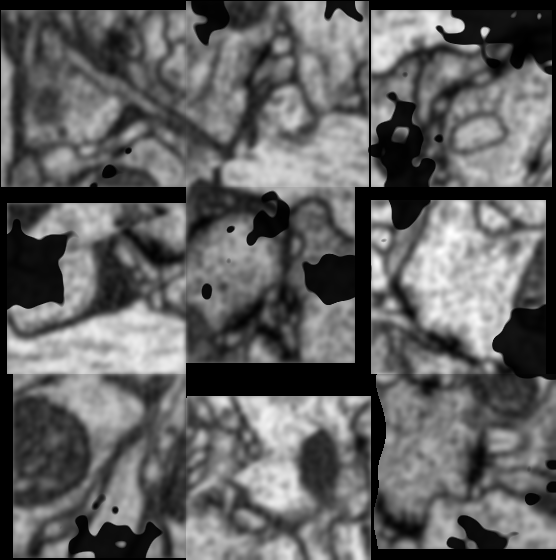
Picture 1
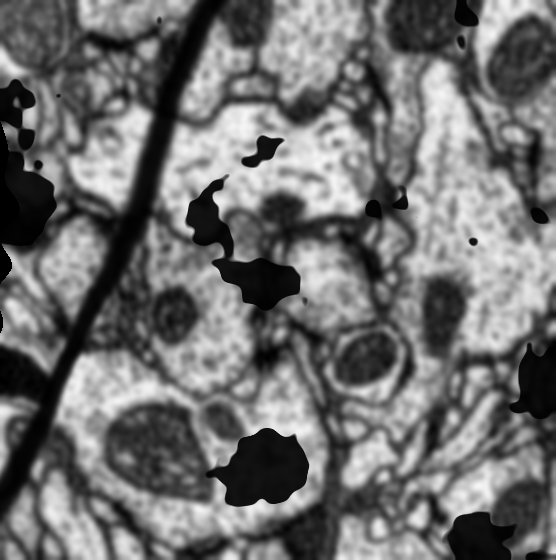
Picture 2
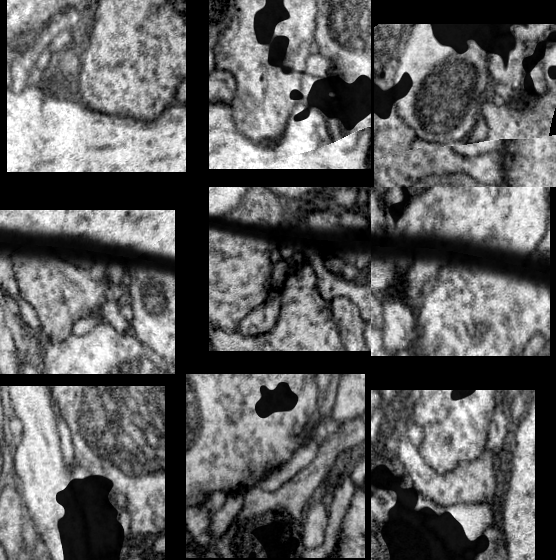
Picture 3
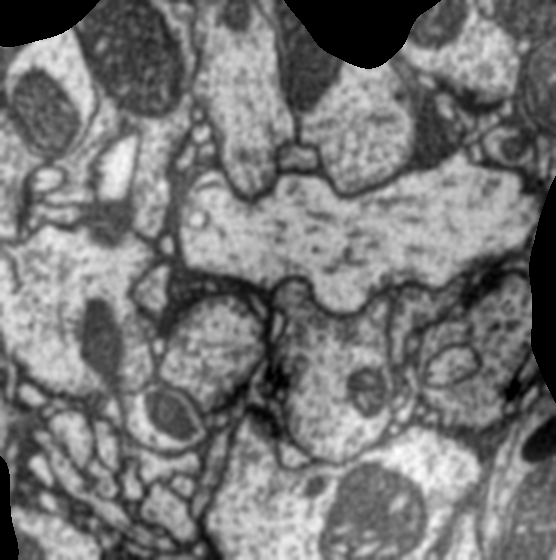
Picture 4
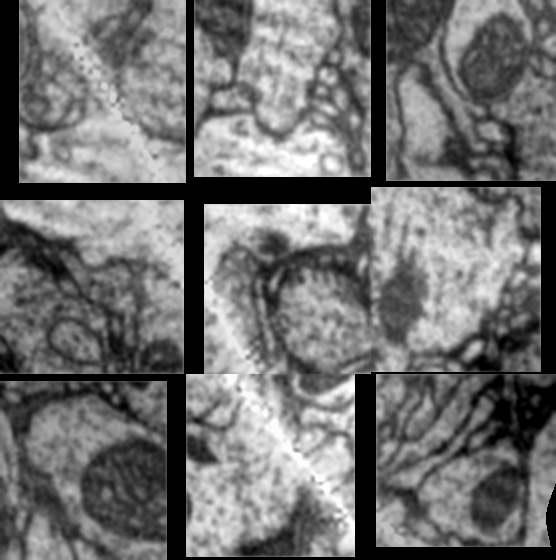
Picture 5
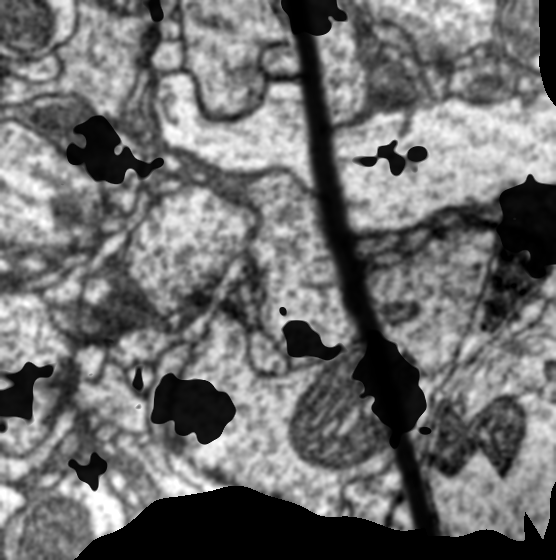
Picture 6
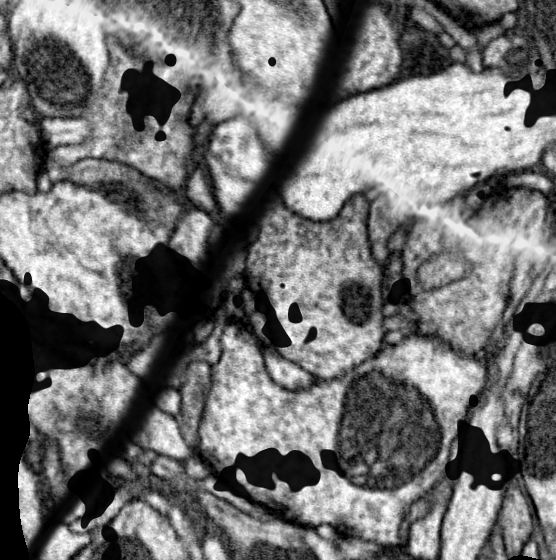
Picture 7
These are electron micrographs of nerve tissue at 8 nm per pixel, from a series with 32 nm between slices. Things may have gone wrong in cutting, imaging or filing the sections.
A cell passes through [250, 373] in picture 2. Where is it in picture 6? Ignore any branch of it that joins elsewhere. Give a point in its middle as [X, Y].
[264, 358]

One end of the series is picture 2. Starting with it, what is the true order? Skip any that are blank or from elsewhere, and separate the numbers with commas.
2, 5, 4, 1, 7, 3, 6

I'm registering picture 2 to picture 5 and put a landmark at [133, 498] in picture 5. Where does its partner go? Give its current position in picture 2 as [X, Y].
[156, 455]

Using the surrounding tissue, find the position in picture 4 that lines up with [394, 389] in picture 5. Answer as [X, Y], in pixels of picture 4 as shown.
[127, 448]

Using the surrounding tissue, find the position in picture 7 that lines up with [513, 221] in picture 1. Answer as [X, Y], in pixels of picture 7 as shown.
[309, 373]

